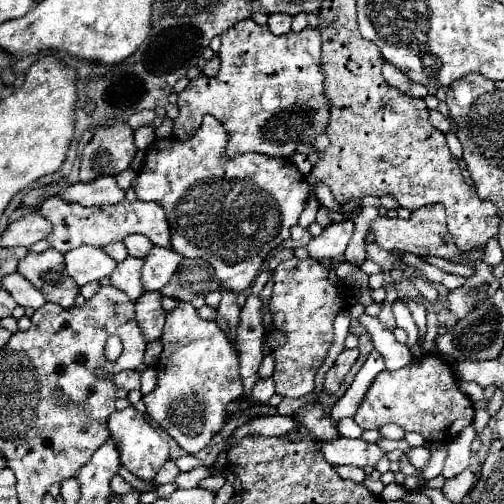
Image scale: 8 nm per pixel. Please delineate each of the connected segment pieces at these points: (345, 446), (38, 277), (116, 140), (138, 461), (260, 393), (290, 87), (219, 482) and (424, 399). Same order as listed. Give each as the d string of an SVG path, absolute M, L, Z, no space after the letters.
M334 438L332 442L318 442L320 454L330 466L374 466L384 452L376 444L352 438Z
M46 250L42 254L28 254L26 258L20 260L18 264L18 272L28 280L32 282L48 302L54 302L54 304L60 304L64 308L70 308L74 306L74 298L78 296L78 286L76 282L72 282L72 278L68 278L68 272L66 272L66 266L64 266L64 256L56 250Z
M126 122L100 128L82 152L80 182L92 182L92 178L106 174L120 174L128 168L134 154L134 130Z
M128 406L126 410L116 410L108 418L108 428L120 446L122 466L142 480L150 482L156 476L156 472L164 466L164 462L170 458L168 456L168 442L164 442L164 438L158 436L158 432L146 422L144 414L140 414L134 406Z
M272 378L260 380L260 382L256 382L256 388L252 388L252 398L246 398L246 402L250 406L268 404L268 400L272 398L272 394L274 394L274 380Z
M240 20L236 26L222 34L222 46L218 50L220 72L212 78L200 76L190 80L190 84L178 94L180 116L174 120L174 136L184 140L200 124L204 114L212 114L222 122L230 134L226 148L228 156L244 152L260 152L266 156L290 158L296 154L298 144L312 144L316 136L324 134L328 128L328 98L324 94L324 72L320 70L320 30L304 28L302 32L288 32L276 36L268 26L260 26L254 20Z
M212 474L212 476L204 478L204 482L200 482L200 486L202 488L210 488L210 490L216 492L216 490L220 490L224 486L224 482L226 482L226 478L222 474Z
M424 352L420 358L416 358L416 364L404 366L400 370L384 370L380 372L368 392L364 394L356 414L354 414L356 424L362 426L362 430L372 430L380 428L384 424L398 424L404 432L418 432L424 436L428 444L448 444L452 438L456 438L466 426L472 424L474 420L474 404L472 400L458 388L458 378L452 370L452 366L442 360L434 352Z

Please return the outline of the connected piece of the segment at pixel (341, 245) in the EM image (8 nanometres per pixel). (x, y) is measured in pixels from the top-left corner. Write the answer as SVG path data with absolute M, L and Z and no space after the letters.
M350 218L332 222L324 228L324 232L318 238L312 238L312 242L306 246L310 252L310 258L322 260L322 258L338 258L344 254L350 238L354 232L354 222Z

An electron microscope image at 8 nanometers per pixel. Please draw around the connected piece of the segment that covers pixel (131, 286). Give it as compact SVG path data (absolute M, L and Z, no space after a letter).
M128 256L124 262L118 262L116 270L110 274L112 286L118 290L124 290L130 300L138 300L140 294L144 292L144 284L140 282L140 270L144 266L142 258L132 258Z

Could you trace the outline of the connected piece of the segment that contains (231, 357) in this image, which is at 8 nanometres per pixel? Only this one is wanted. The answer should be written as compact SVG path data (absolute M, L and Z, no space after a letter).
M178 302L176 310L166 316L164 334L160 340L164 344L164 350L156 368L162 370L158 370L158 384L154 392L144 396L146 410L148 416L178 442L180 448L184 448L188 454L196 454L206 448L226 424L228 404L244 396L244 386L238 374L238 354L232 350L232 342L228 342L224 330L220 330L214 320L200 318L190 302Z

